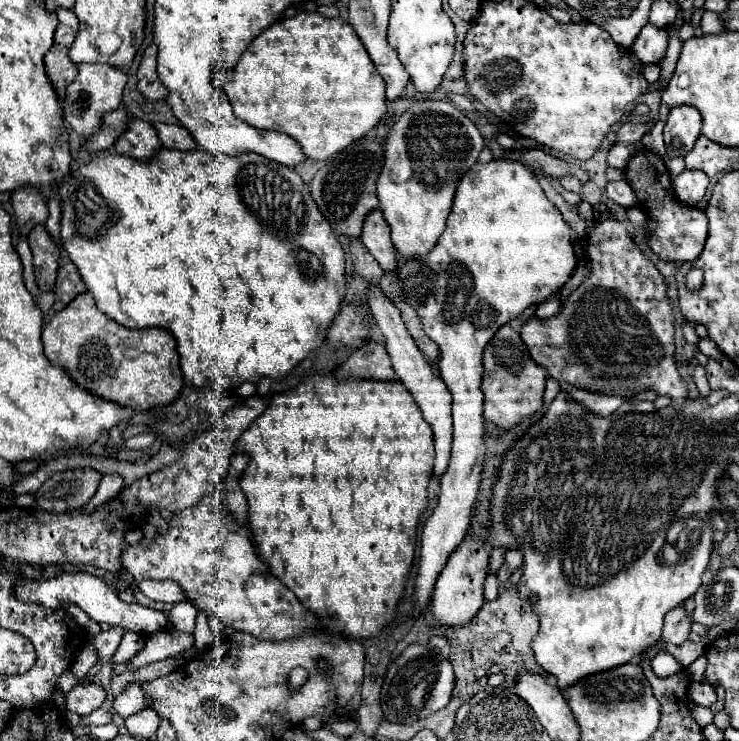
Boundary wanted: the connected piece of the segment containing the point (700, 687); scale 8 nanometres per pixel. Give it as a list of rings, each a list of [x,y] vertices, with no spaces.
[[[707,680],[691,682],[691,686],[689,686],[689,700],[695,702],[695,704],[711,706],[713,702],[717,702],[717,694],[715,694],[715,688]]]

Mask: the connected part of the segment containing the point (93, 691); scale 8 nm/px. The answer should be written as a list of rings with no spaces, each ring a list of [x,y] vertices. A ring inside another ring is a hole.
[[[77,684],[69,694],[67,694],[67,704],[65,708],[69,712],[75,712],[79,716],[89,716],[93,710],[101,706],[105,700],[105,690],[97,684]]]

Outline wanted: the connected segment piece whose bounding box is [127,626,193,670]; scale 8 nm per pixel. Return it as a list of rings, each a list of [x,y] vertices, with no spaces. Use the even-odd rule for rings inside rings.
[[[167,626],[161,632],[147,636],[145,648],[127,662],[127,670],[141,670],[153,662],[175,658],[189,648],[193,648],[193,636],[187,632],[177,632],[175,628]]]

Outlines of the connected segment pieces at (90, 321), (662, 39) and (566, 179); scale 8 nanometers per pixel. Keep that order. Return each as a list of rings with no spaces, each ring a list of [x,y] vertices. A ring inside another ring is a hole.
[[[79,294],[63,310],[55,312],[43,328],[43,346],[49,360],[69,372],[69,376],[107,400],[133,410],[149,410],[171,404],[183,386],[179,354],[173,336],[163,328],[125,328],[105,316],[91,296]]]
[[[647,24],[639,36],[635,38],[633,46],[631,46],[631,52],[643,62],[659,62],[663,56],[665,56],[665,50],[667,50],[667,30],[659,30],[651,24]]]
[[[563,176],[563,178],[561,178],[561,186],[563,186],[565,190],[571,190],[571,192],[575,192],[575,194],[581,196],[583,182],[581,182],[579,178],[575,178],[575,176]]]

